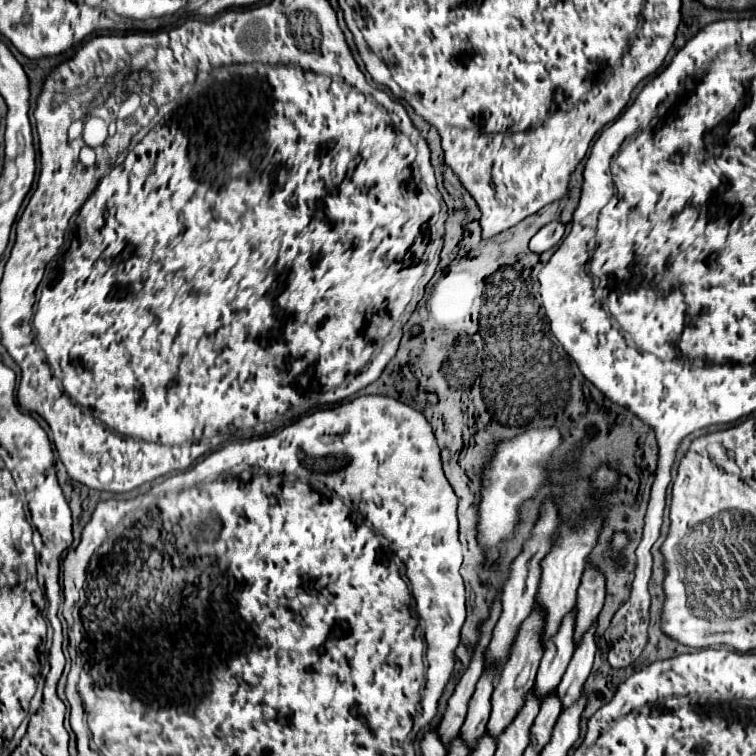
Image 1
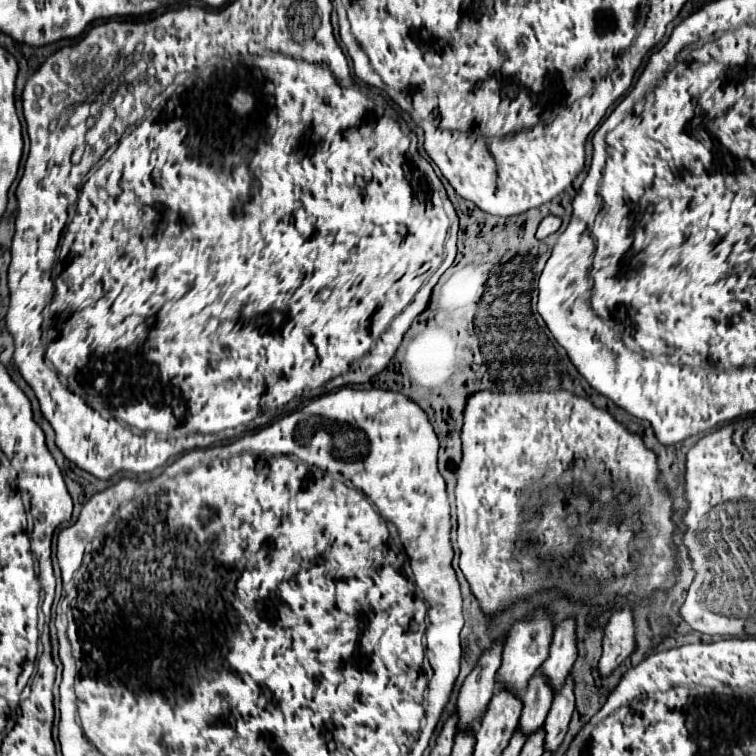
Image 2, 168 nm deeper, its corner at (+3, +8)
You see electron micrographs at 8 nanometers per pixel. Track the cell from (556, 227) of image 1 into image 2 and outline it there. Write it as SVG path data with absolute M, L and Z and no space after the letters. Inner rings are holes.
M550 214L550 216L546 216L546 218L540 222L540 226L538 226L538 232L536 232L536 238L538 238L538 240L544 240L546 236L554 234L558 228L560 228L560 218Z

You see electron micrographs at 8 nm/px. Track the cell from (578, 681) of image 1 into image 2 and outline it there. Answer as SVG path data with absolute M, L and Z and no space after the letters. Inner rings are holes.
M568 676L566 688L562 688L562 692L558 696L554 696L552 708L550 708L548 718L544 722L544 750L550 754L554 754L558 750L558 746L562 744L562 740L566 736L568 722L570 722L570 716L574 712L572 688L574 688L572 676Z

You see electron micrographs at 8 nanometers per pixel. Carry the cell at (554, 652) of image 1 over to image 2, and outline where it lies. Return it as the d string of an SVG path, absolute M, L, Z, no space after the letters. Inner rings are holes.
M534 676L522 696L522 714L518 720L518 730L528 738L530 734L534 734L536 730L542 728L548 710L552 706L552 692L550 688L546 688L546 680L542 680L542 676Z

